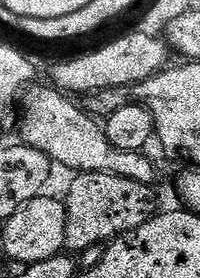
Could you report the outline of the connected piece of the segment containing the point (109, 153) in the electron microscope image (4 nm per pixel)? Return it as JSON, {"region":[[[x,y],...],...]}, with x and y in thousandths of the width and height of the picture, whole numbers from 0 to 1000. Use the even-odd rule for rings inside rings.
{"region":[[[165,309],[115,345],[120,388],[105,399],[95,388],[90,442],[100,428],[100,486],[120,496],[105,504],[135,525],[230,550],[265,590],[300,597],[305,586],[310,597],[345,601],[360,622],[550,622],[590,637],[650,637],[650,651],[690,651],[735,673],[775,662],[780,601],[735,572],[720,543],[570,536],[515,453],[495,439],[480,446],[485,432],[455,410],[440,417],[430,403],[395,399],[325,331],[275,309],[235,309]]]}

